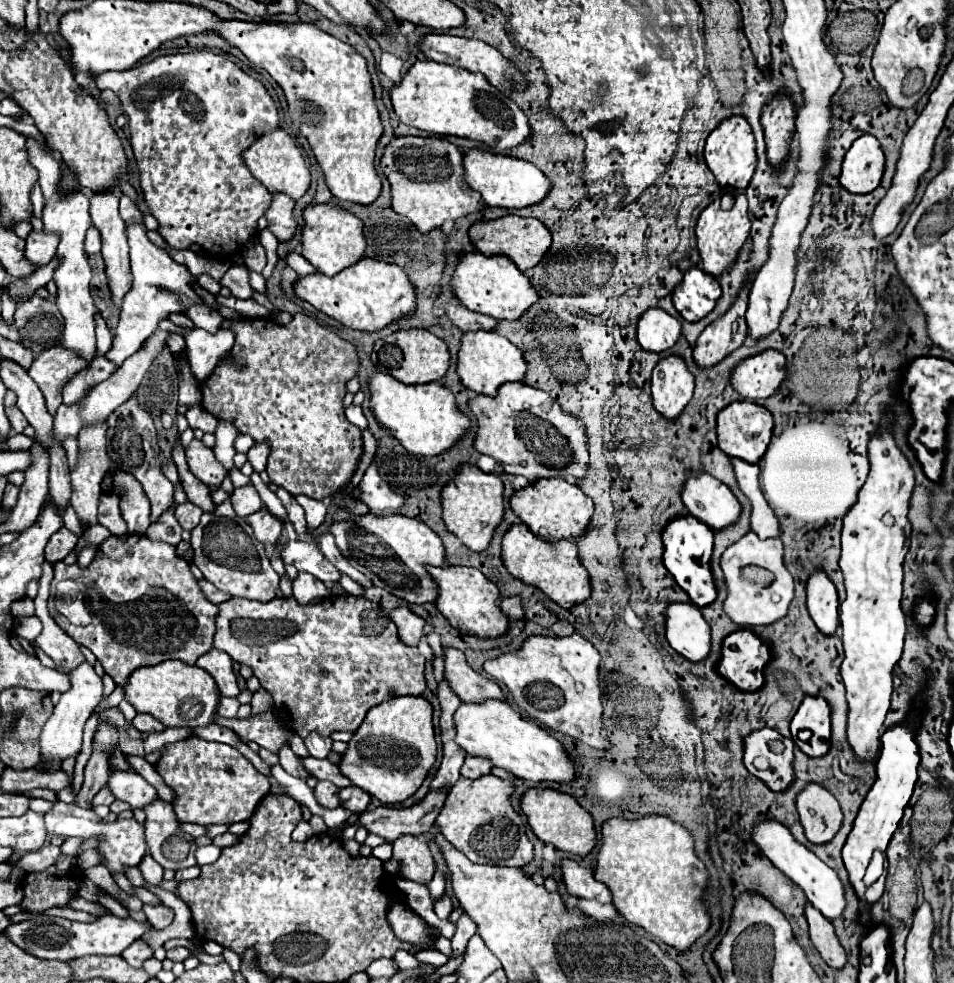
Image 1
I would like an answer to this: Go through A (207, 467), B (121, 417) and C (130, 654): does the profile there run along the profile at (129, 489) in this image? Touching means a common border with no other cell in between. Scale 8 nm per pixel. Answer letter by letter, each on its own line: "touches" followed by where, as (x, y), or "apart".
A: apart
B: touches (141, 487)
C: touches (135, 533)

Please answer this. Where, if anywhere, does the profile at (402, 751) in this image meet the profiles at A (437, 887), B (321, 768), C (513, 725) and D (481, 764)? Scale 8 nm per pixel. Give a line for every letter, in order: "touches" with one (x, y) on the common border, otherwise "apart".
A: apart
B: touches (344, 775)
C: apart
D: apart

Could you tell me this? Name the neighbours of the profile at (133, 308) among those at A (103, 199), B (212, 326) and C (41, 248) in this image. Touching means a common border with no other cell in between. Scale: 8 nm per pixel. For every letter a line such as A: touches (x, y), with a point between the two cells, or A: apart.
A: touches (129, 265)
B: touches (191, 306)
C: apart

